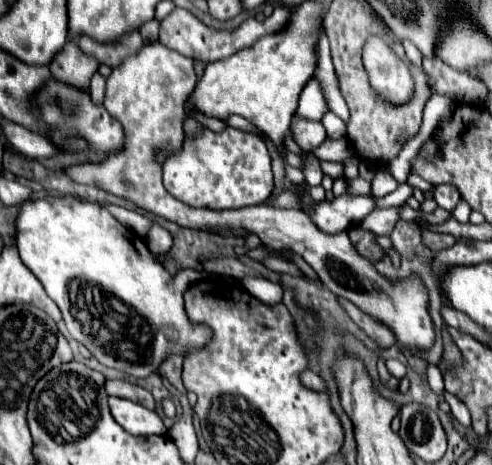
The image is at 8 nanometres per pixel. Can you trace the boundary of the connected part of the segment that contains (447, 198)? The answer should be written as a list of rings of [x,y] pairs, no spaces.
[[[439,184],[439,186],[435,186],[435,200],[437,200],[439,208],[453,210],[457,206],[457,202],[461,200],[461,196],[451,184]]]

